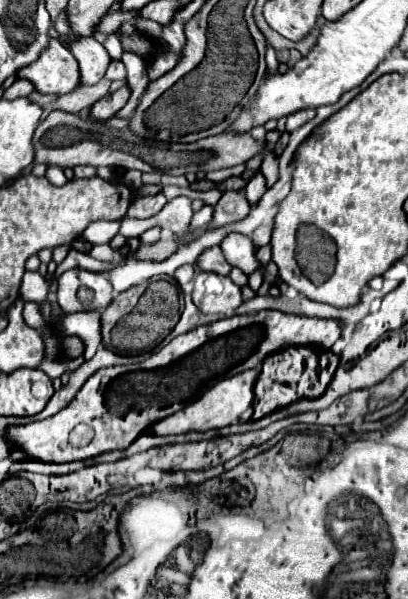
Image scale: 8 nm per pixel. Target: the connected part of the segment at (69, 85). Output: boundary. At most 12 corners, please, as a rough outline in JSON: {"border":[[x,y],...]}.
{"border":[[51,38],[49,48],[19,72],[41,94],[81,86],[77,58]]}

